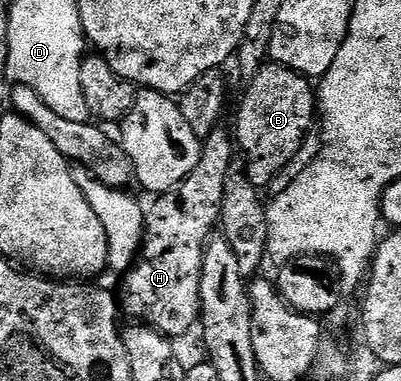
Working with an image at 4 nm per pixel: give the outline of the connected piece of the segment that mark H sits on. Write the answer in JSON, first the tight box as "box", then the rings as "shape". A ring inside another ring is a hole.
{"box":[122,126,234,338],"shape":[[[221,126],[211,132],[209,136],[203,137],[202,140],[202,151],[200,154],[200,161],[198,166],[194,166],[194,170],[189,176],[184,179],[177,188],[172,188],[169,192],[157,195],[156,200],[146,212],[146,223],[144,225],[144,243],[140,249],[140,255],[135,264],[128,269],[126,275],[123,277],[124,280],[124,300],[122,296],[122,308],[129,312],[133,316],[133,321],[143,322],[145,325],[151,326],[158,332],[163,332],[165,336],[169,338],[177,338],[176,336],[184,336],[192,327],[197,327],[198,321],[200,320],[200,287],[202,286],[202,268],[204,266],[204,249],[210,239],[210,237],[217,231],[220,222],[220,211],[224,205],[224,187],[228,182],[228,174],[233,171],[234,164],[232,164],[232,148],[234,152],[234,140],[230,135],[229,129]]]}

